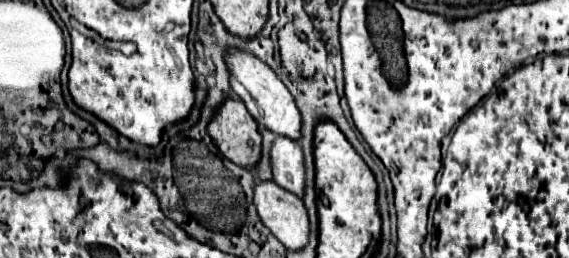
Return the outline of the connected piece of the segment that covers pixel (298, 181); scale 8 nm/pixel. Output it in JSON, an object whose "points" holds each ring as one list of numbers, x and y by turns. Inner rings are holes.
{"points":[[277,136,271,146,271,168,273,168,273,180,297,196,303,196,303,152,299,142,293,142,291,138]]}

